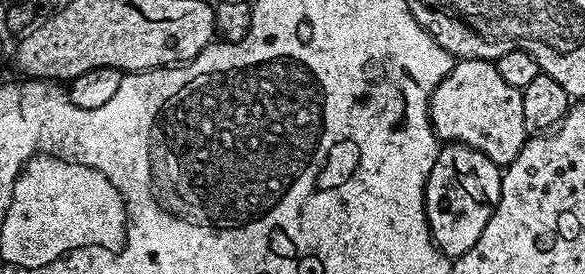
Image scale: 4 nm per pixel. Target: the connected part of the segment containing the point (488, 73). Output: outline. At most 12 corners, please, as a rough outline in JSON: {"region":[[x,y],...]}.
{"region":[[458,59],[430,98],[439,140],[503,169],[528,138],[521,90]]}

